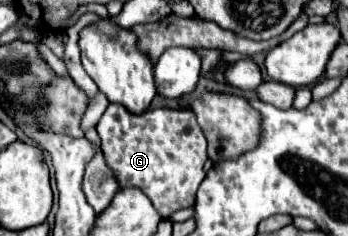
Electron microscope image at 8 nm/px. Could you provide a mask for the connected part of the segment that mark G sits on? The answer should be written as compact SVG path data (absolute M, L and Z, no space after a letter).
M109 104L109 108L105 110L105 114L101 116L97 124L97 132L101 136L103 156L107 160L107 166L113 170L113 176L119 182L119 188L143 190L143 194L151 198L155 210L161 214L163 220L167 220L173 212L195 204L197 188L205 178L203 164L207 162L207 140L191 110L157 108L157 110L149 110L137 116L137 114L131 114L121 104Z

